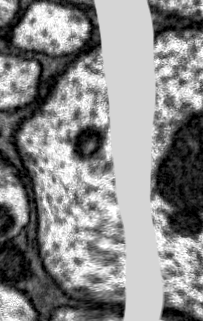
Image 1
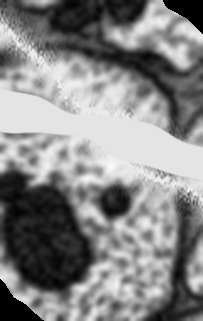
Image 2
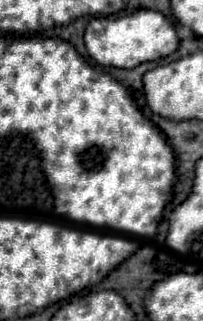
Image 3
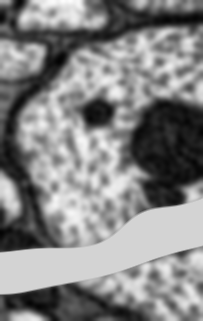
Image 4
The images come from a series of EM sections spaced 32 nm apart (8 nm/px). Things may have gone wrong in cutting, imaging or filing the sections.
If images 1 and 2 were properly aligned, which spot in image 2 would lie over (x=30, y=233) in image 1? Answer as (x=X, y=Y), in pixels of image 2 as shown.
(x=88, y=42)

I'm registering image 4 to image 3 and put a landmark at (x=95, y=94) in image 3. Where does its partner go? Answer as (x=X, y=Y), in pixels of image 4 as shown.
(x=98, y=60)

